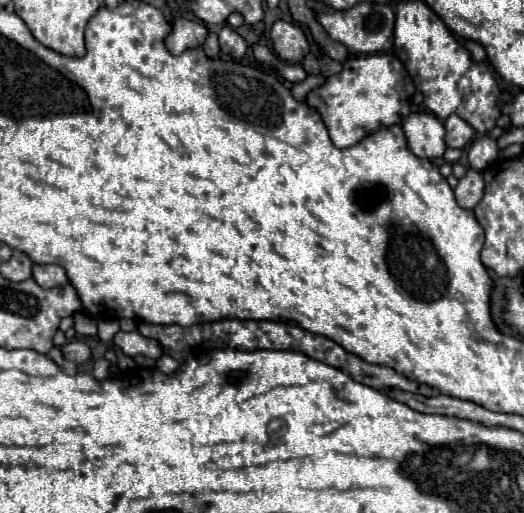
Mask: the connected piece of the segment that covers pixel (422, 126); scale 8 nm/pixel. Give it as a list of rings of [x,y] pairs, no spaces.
[[[416,112],[402,118],[402,130],[410,152],[420,158],[440,158],[446,150],[442,122],[428,112]]]

